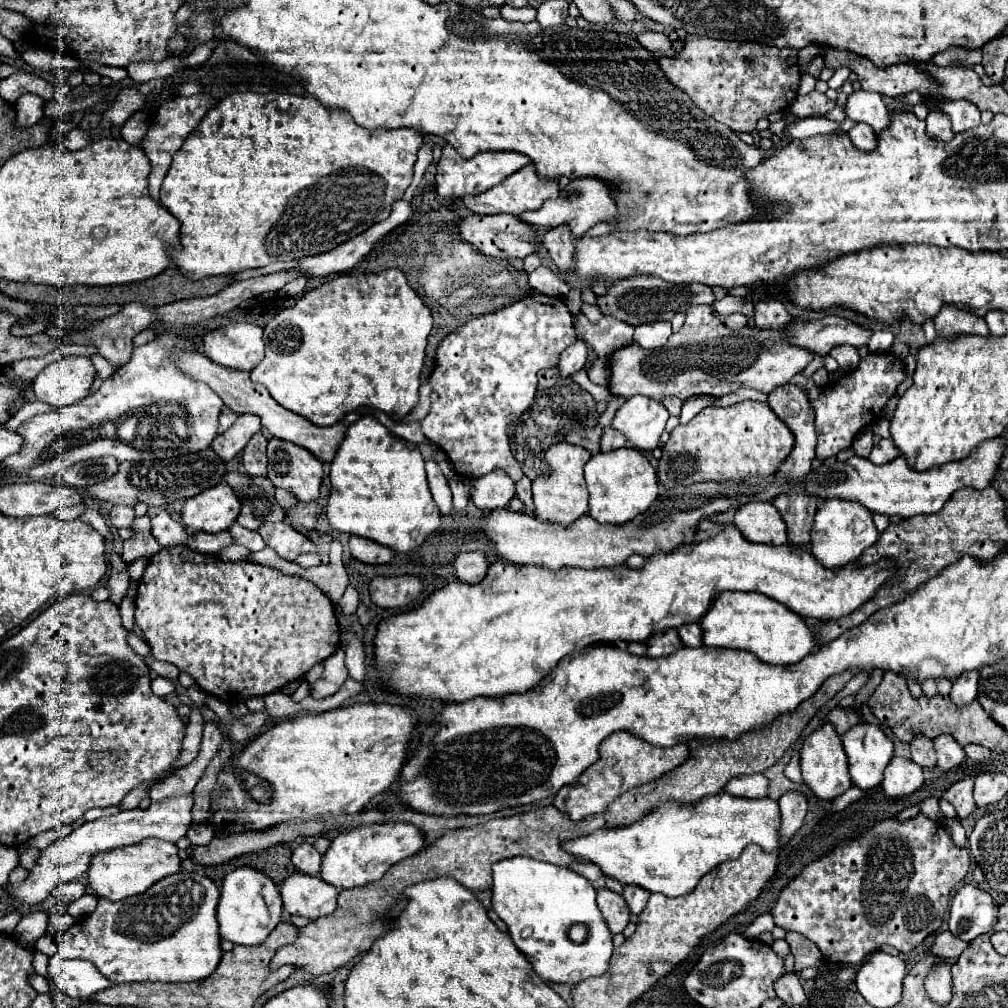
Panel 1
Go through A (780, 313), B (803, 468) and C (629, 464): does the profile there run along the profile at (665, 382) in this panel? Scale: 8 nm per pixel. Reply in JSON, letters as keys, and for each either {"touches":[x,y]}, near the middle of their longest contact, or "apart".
{"A":{"touches":[770,328]},"B":{"touches":[778,387]},"C":"apart"}

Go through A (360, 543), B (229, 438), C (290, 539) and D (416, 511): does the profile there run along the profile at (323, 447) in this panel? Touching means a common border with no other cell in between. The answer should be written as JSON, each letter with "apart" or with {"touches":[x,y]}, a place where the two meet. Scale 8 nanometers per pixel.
{"A":"apart","B":{"touches":[256,415]},"C":"apart","D":{"touches":[339,446]}}

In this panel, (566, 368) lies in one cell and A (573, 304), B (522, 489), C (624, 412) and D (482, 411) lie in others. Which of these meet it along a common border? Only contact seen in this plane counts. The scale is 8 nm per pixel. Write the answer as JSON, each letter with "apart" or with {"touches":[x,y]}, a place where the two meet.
{"A":"apart","B":"apart","C":"apart","D":{"touches":[564,350]}}

